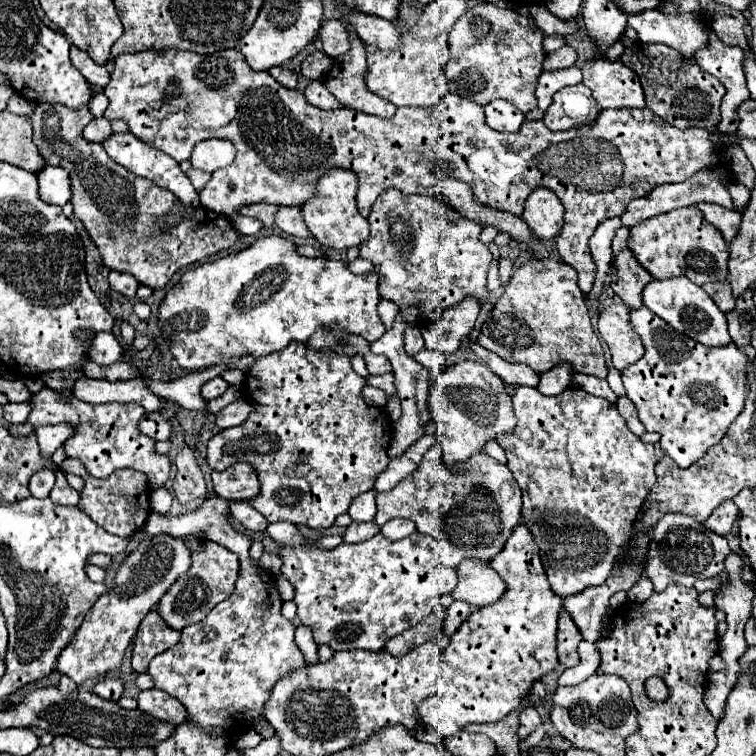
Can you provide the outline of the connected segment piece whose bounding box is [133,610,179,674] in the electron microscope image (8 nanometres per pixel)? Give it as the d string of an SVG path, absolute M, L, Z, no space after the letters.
M151 610L149 616L141 622L141 628L135 636L133 648L133 670L137 674L147 672L151 658L161 654L163 650L171 648L179 640L179 632L165 624L157 610Z

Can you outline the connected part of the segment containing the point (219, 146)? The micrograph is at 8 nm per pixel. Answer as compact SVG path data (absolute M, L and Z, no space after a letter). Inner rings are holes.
M205 140L193 148L191 164L193 168L215 172L219 168L225 168L235 158L235 146L227 140Z

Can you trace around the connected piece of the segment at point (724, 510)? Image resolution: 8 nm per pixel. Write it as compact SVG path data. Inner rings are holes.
M725 500L725 502L721 502L721 504L713 510L713 514L711 514L703 524L705 524L705 528L709 528L711 532L715 532L715 534L719 534L719 536L725 536L725 534L731 530L733 522L737 520L737 514L739 514L739 510L737 510L737 506L733 504L733 500Z

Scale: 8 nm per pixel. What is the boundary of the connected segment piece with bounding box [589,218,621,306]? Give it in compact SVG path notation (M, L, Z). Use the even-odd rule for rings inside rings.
M609 218L609 220L601 222L601 226L597 226L595 234L589 240L591 256L597 264L597 280L595 280L595 288L589 292L589 306L597 304L597 296L603 290L605 276L611 268L611 240L613 240L613 236L619 228L621 228L621 220L619 218Z

